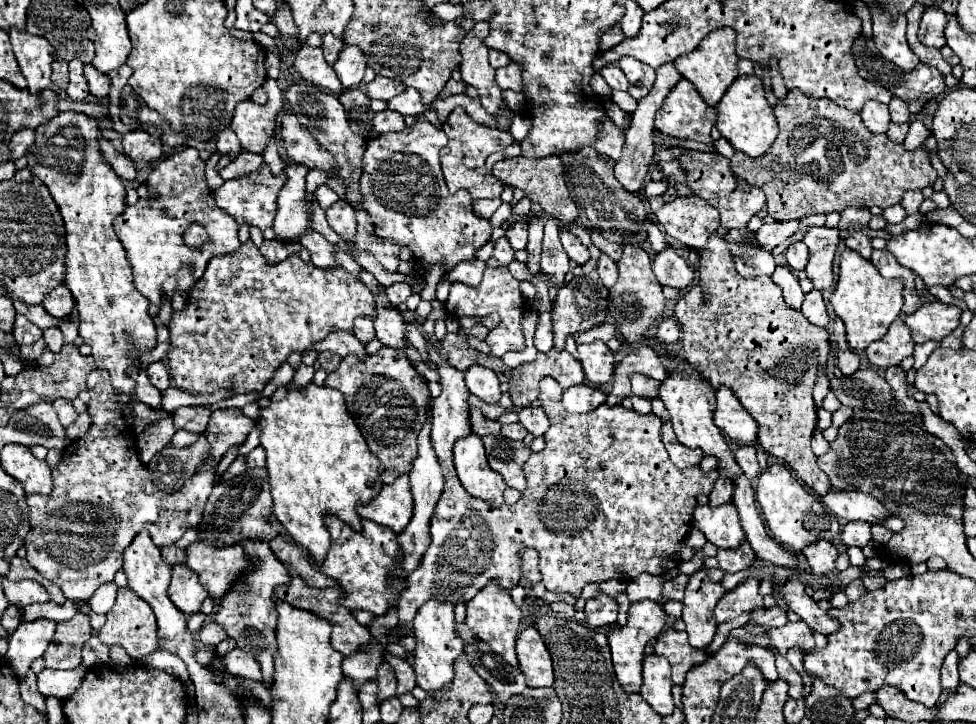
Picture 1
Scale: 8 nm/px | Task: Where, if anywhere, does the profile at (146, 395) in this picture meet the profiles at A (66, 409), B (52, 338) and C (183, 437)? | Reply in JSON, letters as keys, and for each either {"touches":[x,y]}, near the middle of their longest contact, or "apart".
{"A":"apart","B":"apart","C":"apart"}

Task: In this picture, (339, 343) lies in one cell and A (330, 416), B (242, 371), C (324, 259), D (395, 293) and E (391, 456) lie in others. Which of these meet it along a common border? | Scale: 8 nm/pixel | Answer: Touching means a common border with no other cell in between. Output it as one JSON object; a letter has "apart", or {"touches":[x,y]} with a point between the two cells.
{"A":"apart","B":{"touches":[326,336]},"C":"apart","D":"apart","E":{"touches":[355,356]}}

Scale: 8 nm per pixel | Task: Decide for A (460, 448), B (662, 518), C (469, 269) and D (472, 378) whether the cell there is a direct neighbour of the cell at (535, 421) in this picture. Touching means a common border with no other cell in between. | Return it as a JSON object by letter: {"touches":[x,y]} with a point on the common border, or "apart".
{"A":"apart","B":{"touches":[548,419]},"C":"apart","D":"apart"}

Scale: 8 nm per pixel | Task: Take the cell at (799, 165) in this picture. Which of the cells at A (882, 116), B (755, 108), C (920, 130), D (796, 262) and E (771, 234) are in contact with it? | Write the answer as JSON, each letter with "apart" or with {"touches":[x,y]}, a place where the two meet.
{"A":{"touches":[867,127]},"B":{"touches":[749,155]},"C":{"touches":[909,149]},"D":"apart","E":{"touches":[787,220]}}

